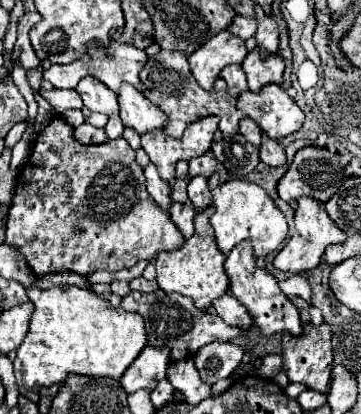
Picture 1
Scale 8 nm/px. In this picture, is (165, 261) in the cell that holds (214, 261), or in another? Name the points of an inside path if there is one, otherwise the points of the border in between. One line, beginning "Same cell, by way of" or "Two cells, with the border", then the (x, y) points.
Same cell, by way of (209, 266)

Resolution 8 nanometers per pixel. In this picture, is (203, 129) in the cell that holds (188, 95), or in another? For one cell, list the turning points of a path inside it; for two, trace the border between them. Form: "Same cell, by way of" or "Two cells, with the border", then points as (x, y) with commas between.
Two cells, with the border (164, 131), (173, 139), (180, 139), (189, 125), (204, 119), (206, 116), (215, 116), (219, 119), (218, 130)

